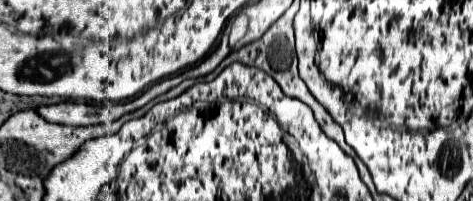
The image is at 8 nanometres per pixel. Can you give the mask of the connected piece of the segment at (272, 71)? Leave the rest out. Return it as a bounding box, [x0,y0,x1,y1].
[184,25,334,125]

